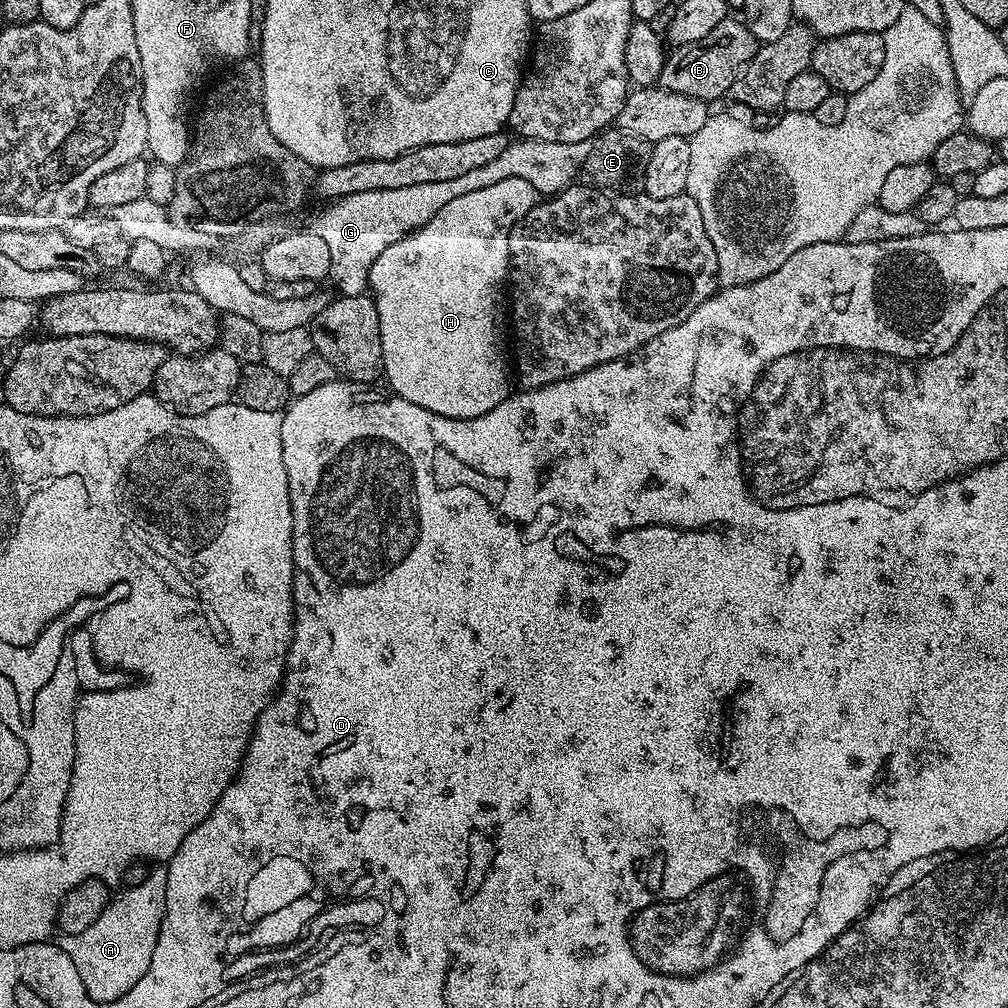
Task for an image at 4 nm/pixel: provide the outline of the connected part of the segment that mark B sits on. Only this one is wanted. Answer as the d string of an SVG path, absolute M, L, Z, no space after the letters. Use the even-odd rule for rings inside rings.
M729 18L718 22L718 26L714 26L714 30L706 34L706 38L683 45L679 51L672 50L667 53L658 81L659 87L678 94L686 94L690 98L715 102L719 96L720 99L727 97L730 86L754 58L757 47L758 42L754 34L750 34L743 19Z

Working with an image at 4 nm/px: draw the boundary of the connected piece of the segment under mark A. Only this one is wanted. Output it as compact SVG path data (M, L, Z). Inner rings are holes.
M156 872L156 876L152 876L144 888L136 888L136 892L128 892L124 900L116 900L116 904L112 904L112 908L100 916L100 924L96 924L96 928L87 927L88 932L83 932L84 936L74 934L59 937L59 946L70 962L74 962L74 970L78 970L78 978L82 978L88 999L95 1000L97 1005L114 1002L146 974L148 964L154 958L154 948L166 910L167 877L168 872Z

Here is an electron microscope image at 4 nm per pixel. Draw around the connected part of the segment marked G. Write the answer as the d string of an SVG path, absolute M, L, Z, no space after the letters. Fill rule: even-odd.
M520 138L509 143L508 148L486 166L469 170L447 182L425 182L418 186L406 186L403 190L369 190L366 194L350 194L335 201L310 224L311 231L316 232L330 250L330 284L337 288L340 296L365 295L369 291L368 271L374 258L378 258L386 246L430 222L430 218L434 218L446 202L459 198L461 194L470 194L470 190L482 190L482 186L502 182L502 178L526 178L526 182L530 182L541 197L563 192L579 177L582 164L589 157L591 144L592 140L542 142Z

